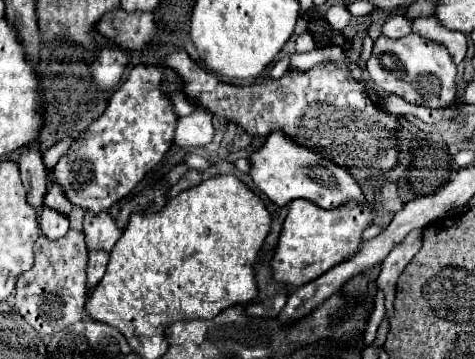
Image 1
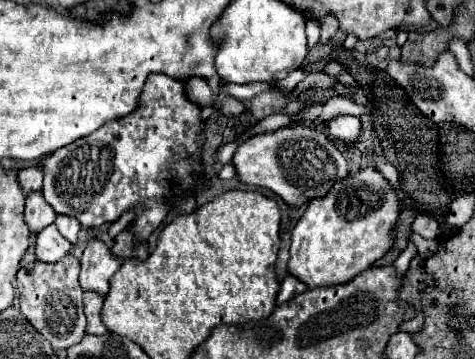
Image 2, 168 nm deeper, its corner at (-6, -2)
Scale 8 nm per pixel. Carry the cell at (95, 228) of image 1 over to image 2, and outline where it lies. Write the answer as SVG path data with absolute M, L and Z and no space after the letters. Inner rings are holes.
M89 239L81 257L81 287L105 295L109 291L109 279L121 267L121 263L123 259L117 259L117 255L113 255L101 239Z

